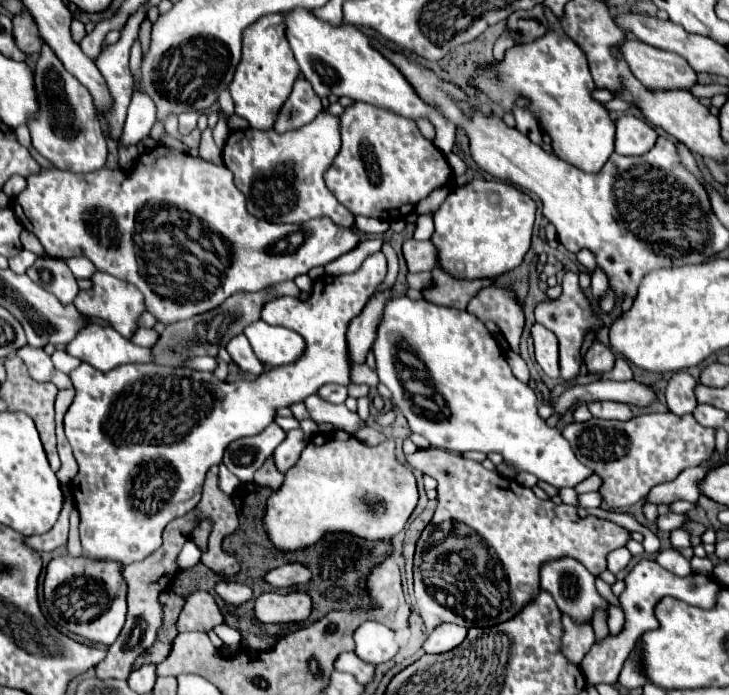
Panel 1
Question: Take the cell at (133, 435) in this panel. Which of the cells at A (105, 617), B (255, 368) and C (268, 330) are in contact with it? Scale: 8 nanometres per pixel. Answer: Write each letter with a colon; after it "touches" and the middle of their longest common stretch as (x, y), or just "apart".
A: touches (102, 561)
B: touches (259, 374)
C: touches (290, 330)

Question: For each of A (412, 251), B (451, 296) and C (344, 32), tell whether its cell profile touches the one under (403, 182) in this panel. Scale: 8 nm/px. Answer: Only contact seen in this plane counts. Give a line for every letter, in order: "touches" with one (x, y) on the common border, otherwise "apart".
A: apart
B: apart
C: touches (386, 110)

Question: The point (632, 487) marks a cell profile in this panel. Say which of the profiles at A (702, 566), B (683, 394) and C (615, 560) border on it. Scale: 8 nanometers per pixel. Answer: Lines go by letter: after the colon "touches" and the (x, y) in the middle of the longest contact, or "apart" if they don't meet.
A: apart
B: touches (679, 414)
C: apart

